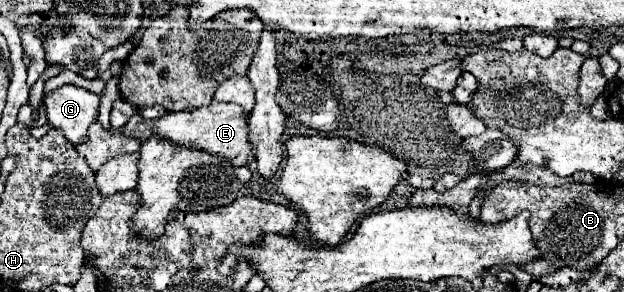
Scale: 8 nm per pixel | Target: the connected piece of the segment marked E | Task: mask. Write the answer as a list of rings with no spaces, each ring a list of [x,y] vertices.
[[[212,102],[202,108],[186,108],[180,112],[166,112],[160,118],[144,120],[138,124],[128,122],[124,130],[120,130],[124,136],[132,136],[136,140],[148,140],[152,136],[164,136],[172,144],[180,144],[186,148],[200,148],[214,156],[224,156],[234,166],[248,166],[250,158],[254,158],[254,150],[248,144],[248,124],[246,114],[236,104],[224,104],[224,102]]]

